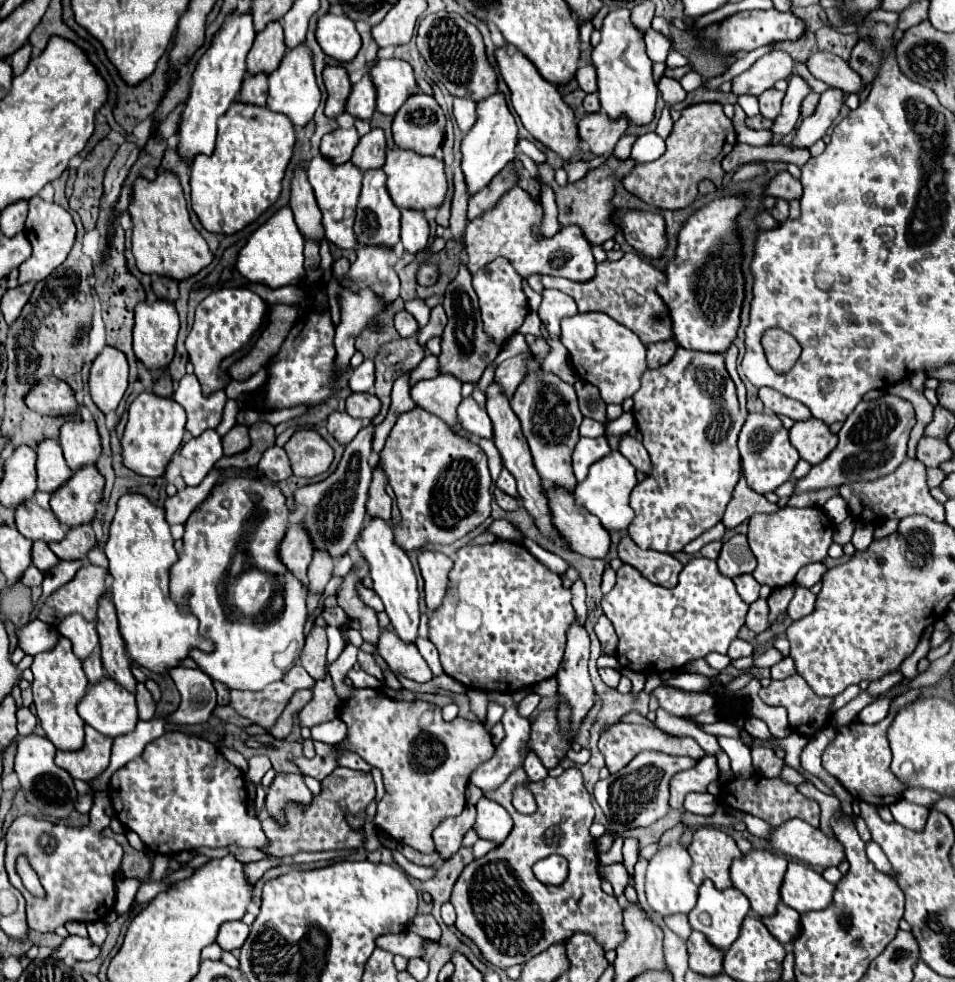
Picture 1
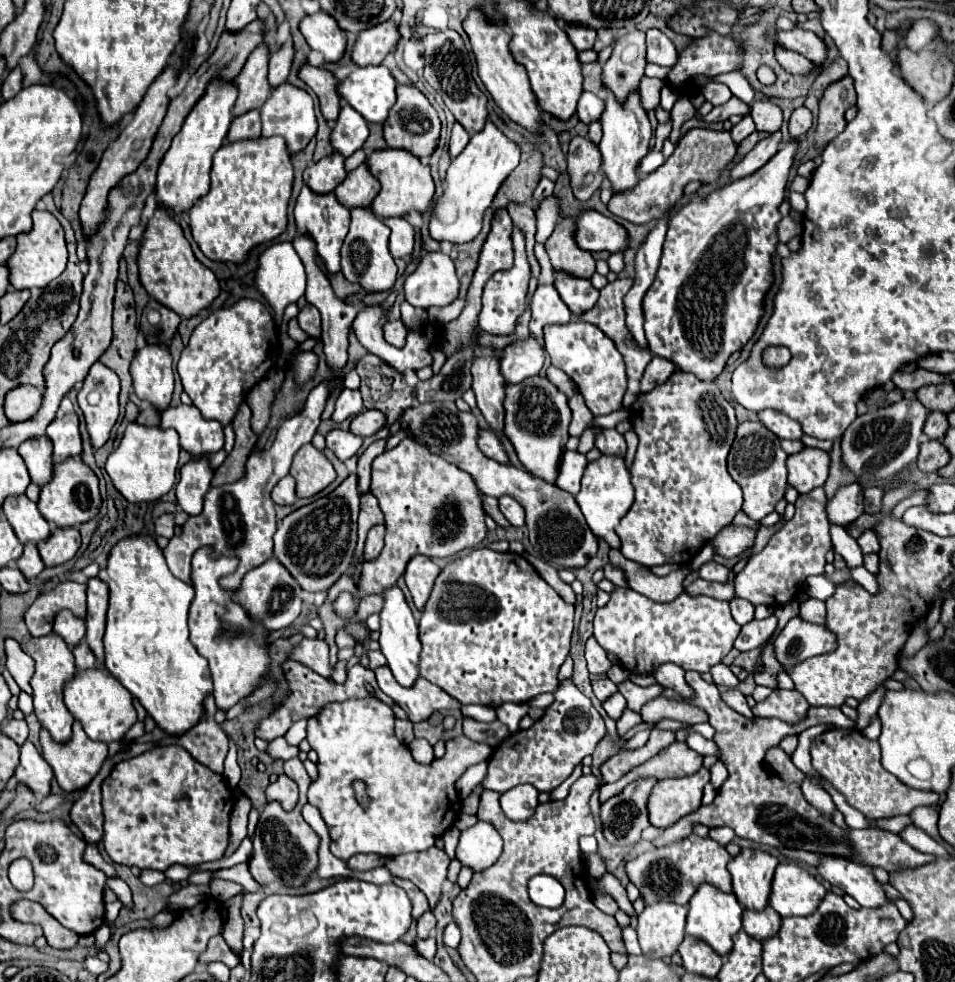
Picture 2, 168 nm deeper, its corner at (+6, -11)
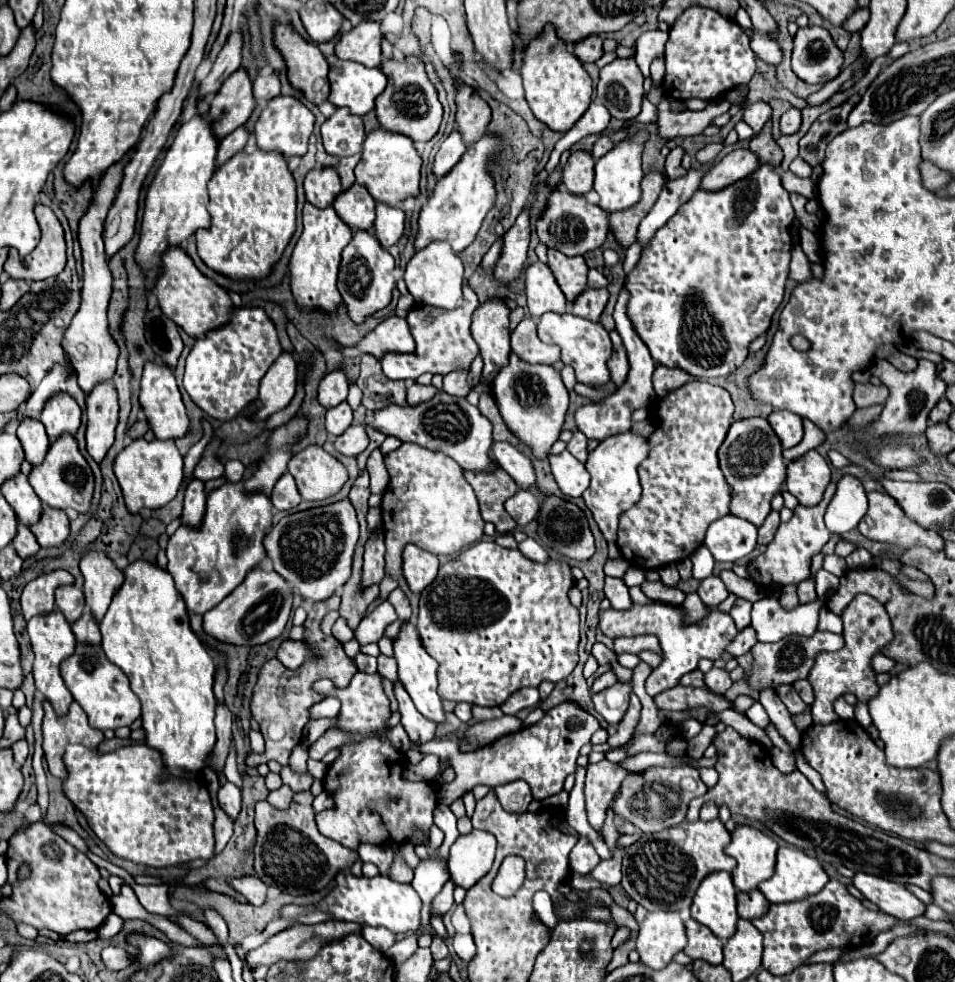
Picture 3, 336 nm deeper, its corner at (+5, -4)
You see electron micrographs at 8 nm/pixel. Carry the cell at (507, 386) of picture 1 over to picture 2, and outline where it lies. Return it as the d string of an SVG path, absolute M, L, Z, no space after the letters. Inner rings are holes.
M530 336L526 340L516 340L504 348L502 374L508 384L518 384L524 378L536 376L544 364L542 346Z

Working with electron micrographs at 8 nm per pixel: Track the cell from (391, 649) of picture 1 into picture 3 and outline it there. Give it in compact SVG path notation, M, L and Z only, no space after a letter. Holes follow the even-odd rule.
M393 681L393 691L395 691L395 697L397 697L397 703L399 703L399 713L401 713L401 725L405 727L409 739L413 741L429 741L433 739L435 735L435 721L427 721L427 717L423 717L411 697L407 695L407 691L403 689L401 681Z

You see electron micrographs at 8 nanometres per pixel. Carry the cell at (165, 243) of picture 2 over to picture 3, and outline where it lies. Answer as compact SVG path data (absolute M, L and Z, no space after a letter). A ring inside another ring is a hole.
M183 247L167 249L167 253L163 253L163 273L155 279L151 293L157 297L161 311L193 337L201 337L209 329L225 325L229 319L227 313L231 313L233 307L227 291L213 279L205 277Z

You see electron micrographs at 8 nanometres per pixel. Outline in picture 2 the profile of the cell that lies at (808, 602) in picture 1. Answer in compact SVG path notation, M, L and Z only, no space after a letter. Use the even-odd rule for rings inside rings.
M798 616L792 618L774 640L774 654L784 672L812 656L834 652L834 648L836 636L828 628L804 622Z

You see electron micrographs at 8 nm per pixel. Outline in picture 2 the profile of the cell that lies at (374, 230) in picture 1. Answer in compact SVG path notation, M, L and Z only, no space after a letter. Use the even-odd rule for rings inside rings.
M366 208L352 210L350 232L342 246L342 274L350 284L360 286L368 294L386 292L396 282L396 264L388 250L388 236L390 228L386 228L386 224L372 212L366 212Z

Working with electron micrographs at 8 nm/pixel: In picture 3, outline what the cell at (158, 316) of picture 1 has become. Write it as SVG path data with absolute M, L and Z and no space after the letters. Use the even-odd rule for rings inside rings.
M147 361L141 377L141 393L139 393L139 403L145 409L147 421L155 433L157 439L177 439L183 437L189 431L189 419L185 405L181 401L181 393L175 383L173 369L169 365L163 365L159 361Z

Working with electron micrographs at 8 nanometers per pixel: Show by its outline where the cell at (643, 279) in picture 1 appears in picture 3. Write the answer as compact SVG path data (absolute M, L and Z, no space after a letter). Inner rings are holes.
M613 329L611 333L611 341L613 341L613 355L609 359L609 369L611 369L611 381L617 385L623 385L623 381L627 379L629 373L629 361L627 361L627 351L623 347L623 341L619 337L619 333Z

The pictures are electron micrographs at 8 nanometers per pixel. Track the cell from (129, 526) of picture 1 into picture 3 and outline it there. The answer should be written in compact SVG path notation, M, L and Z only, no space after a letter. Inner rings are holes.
M137 559L133 563L129 563L125 569L123 569L123 575L125 575L125 581L121 583L121 587L117 589L111 605L109 605L109 611L107 615L103 617L103 621L99 623L101 627L101 649L103 653L107 655L107 659L111 663L115 663L117 667L123 669L123 673L129 677L131 681L131 689L133 693L139 697L141 701L141 717L143 717L143 729L147 733L147 745L153 747L153 749L159 749L163 753L163 761L165 761L165 767L169 773L177 773L181 775L183 771L191 771L191 773L199 773L203 767L205 767L205 757L207 753L213 749L215 745L215 695L213 695L213 675L215 675L215 661L213 657L209 655L209 651L203 647L203 643L199 641L199 637L193 633L191 625L189 625L189 613L187 613L187 607L185 607L185 601L183 601L183 595L175 589L175 581L173 577L169 575L167 569L161 569L157 563L151 563L151 561L145 561L145 559Z

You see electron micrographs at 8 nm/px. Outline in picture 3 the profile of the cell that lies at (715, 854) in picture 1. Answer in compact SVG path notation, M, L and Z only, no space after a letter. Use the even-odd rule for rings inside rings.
M715 819L709 823L703 821L683 821L681 825L663 829L649 837L641 837L623 857L623 881L621 885L647 911L657 909L689 909L691 899L703 877L715 871L731 873L735 869L735 859L725 853L725 847L731 843L731 835L725 825Z

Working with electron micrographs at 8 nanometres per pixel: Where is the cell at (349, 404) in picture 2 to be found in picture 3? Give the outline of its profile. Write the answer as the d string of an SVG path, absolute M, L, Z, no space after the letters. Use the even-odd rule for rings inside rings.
M347 401L339 403L335 409L327 409L327 433L331 435L341 435L353 421L353 409Z

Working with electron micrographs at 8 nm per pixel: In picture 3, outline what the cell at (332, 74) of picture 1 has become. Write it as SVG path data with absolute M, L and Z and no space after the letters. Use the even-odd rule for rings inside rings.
M289 25L275 27L275 45L287 63L287 75L295 89L301 89L305 97L319 105L329 97L329 63L321 55L315 43L305 41Z

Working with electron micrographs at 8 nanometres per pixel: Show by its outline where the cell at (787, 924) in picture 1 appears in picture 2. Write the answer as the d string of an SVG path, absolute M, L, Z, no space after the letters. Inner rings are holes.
M766 906L762 912L742 912L742 928L756 940L766 940L770 938L780 926L780 916L774 912L770 906Z

